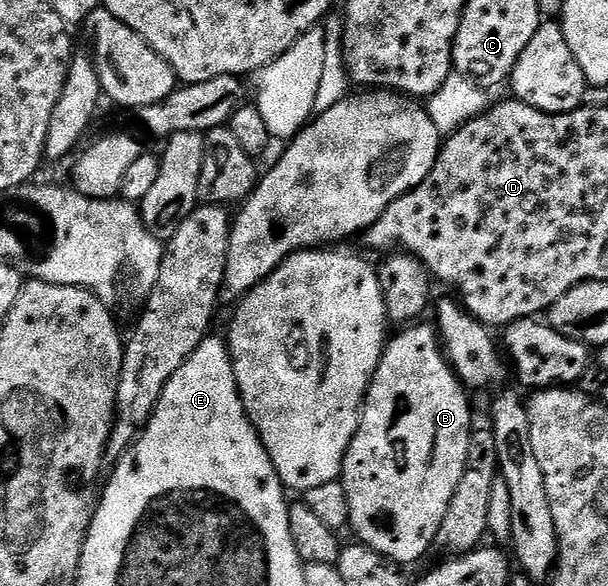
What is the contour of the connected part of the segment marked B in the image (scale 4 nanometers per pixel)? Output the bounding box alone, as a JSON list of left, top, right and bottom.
[340,321,472,564]

